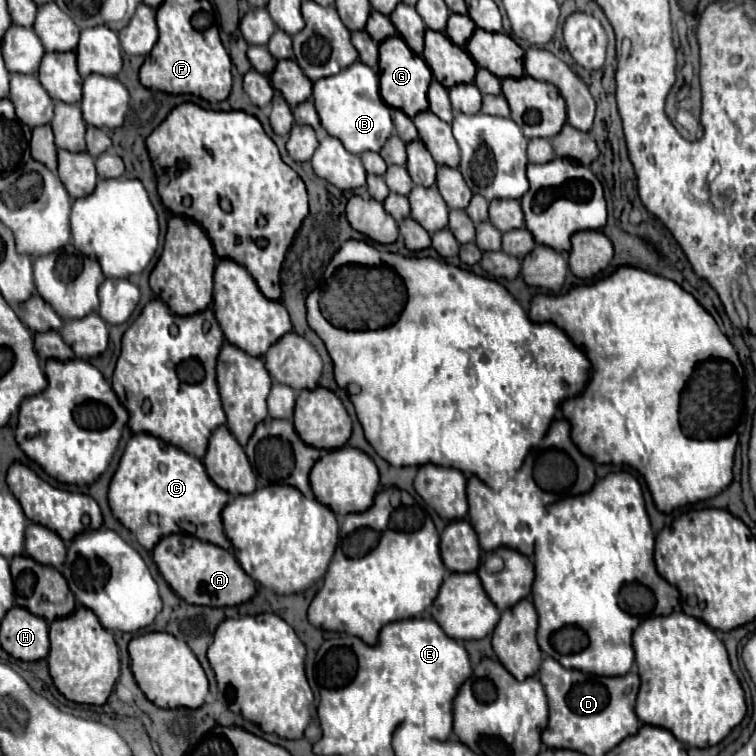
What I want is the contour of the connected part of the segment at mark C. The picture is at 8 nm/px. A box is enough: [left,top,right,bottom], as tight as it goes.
[109,434,233,550]

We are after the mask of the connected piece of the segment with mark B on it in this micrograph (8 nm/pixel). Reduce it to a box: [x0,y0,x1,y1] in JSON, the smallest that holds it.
[313,60,393,152]

